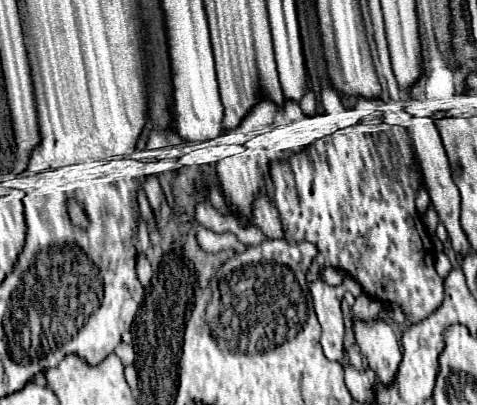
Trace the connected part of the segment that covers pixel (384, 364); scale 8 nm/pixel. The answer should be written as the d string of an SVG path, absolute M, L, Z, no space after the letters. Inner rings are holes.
M352 318L352 328L356 344L362 354L368 358L370 368L376 372L380 384L390 384L402 360L400 342L388 322L382 318L376 320L358 320Z

